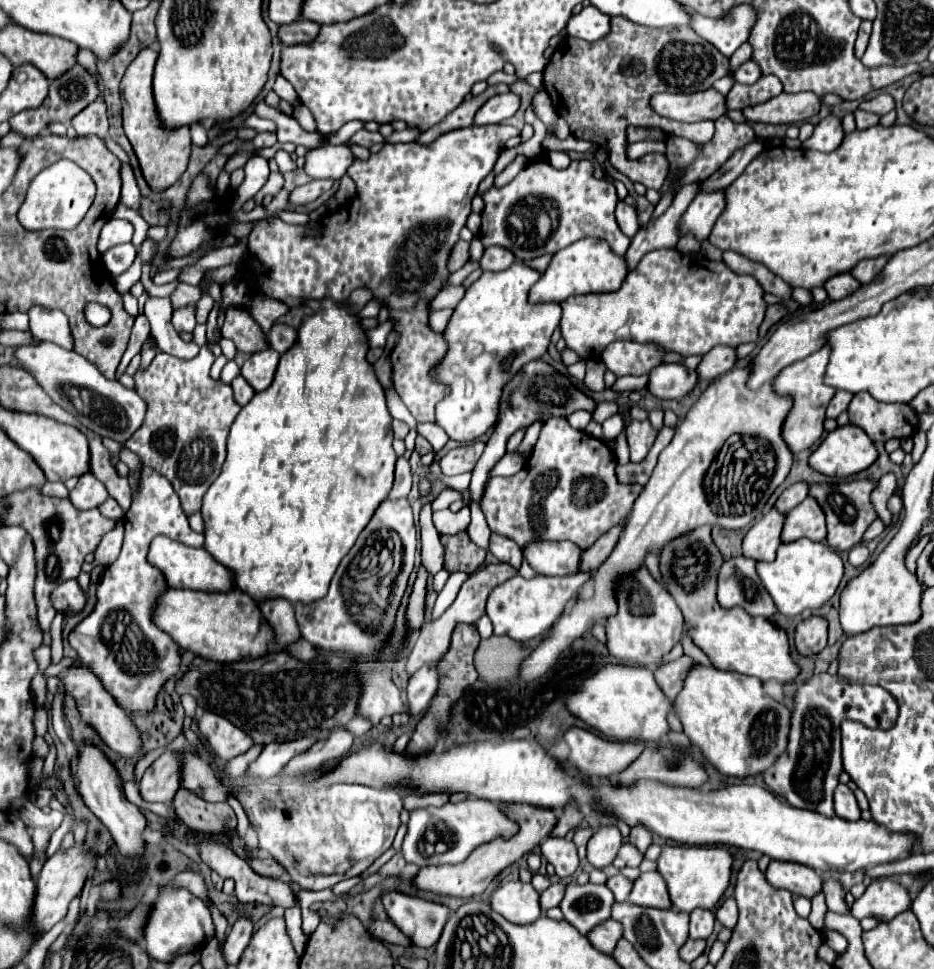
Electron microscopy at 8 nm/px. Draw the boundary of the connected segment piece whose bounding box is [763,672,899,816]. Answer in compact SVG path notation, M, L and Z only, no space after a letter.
M827 672L809 678L795 694L795 710L791 714L791 732L787 750L763 774L769 788L795 808L807 808L833 816L833 792L839 784L843 772L841 760L841 722L847 718L857 718L857 722L867 728L887 730L895 726L899 716L897 700L881 686L853 686L839 676L829 676Z

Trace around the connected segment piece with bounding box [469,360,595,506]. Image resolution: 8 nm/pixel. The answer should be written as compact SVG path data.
M537 360L537 362L531 362L531 366L527 366L527 370L519 372L519 376L515 376L515 380L511 380L511 384L507 386L507 392L503 394L503 404L499 410L499 420L495 424L495 432L491 434L481 460L473 468L473 478L471 478L471 486L469 486L469 500L481 506L485 484L491 478L489 472L503 458L503 454L507 450L507 440L515 430L529 426L535 420L547 420L549 416L569 416L575 410L591 410L593 412L595 402L589 396L585 396L583 392L579 392L571 384L571 380L567 376L559 374L553 366L549 366L543 360Z

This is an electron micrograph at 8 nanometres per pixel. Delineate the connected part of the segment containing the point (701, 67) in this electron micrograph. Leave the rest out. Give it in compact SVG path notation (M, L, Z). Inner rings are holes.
M621 16L611 18L611 36L607 36L607 40L599 40L595 44L589 44L585 40L577 40L577 38L563 38L563 42L557 46L557 50L553 52L543 76L543 88L547 90L547 94L551 96L557 114L569 124L569 130L575 138L579 140L587 140L597 144L599 148L609 152L609 162L613 168L617 168L621 174L625 174L629 180L633 182L641 182L649 188L659 190L667 172L669 172L669 164L665 156L643 156L637 160L627 158L627 132L625 128L629 124L633 126L659 126L663 128L667 134L671 136L679 136L679 138L687 138L693 142L707 142L713 136L713 120L705 120L705 122L697 122L697 124L679 124L673 120L667 120L659 114L655 114L649 108L649 98L657 92L701 92L701 90L709 90L713 86L715 80L727 76L729 72L729 60L707 40L703 40L693 28L643 28L639 24L631 24L631 20L623 20Z

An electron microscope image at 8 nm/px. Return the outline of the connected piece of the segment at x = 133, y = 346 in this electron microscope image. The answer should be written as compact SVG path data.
M141 313L135 318L135 322L131 330L129 344L117 368L115 375L115 379L117 381L125 372L130 360L132 360L132 358L141 351L143 343L149 337L150 334L150 324L146 316Z

